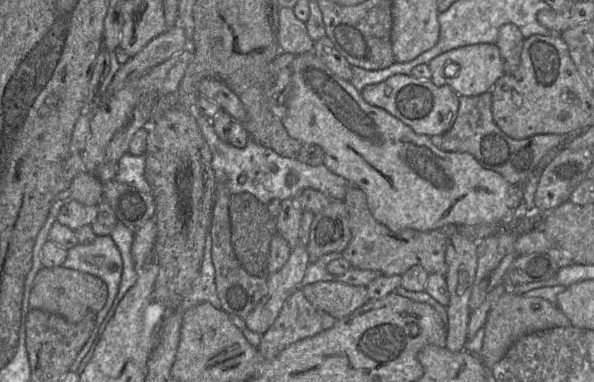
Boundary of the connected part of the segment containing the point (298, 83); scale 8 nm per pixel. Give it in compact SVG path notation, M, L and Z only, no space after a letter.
M312 51L295 55L293 60L292 86L287 103L286 115L282 119L282 124L289 136L300 141L303 145L318 145L321 147L324 152L323 164L334 174L346 179L350 185L361 189L366 195L368 207L374 218L393 232L400 232L405 229L433 231L440 230L448 225L501 224L507 220L513 212L508 206L508 197L512 186L502 175L484 168L469 153L447 152L436 147L428 135L415 133L412 128L386 110L367 103L359 90L349 81L333 73Z

